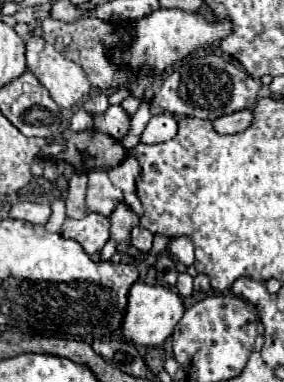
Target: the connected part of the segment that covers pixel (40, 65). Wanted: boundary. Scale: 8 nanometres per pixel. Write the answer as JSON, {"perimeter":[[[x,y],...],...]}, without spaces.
{"perimeter":[[[31,37],[27,41],[27,67],[41,81],[41,85],[47,87],[47,91],[51,93],[51,99],[61,109],[73,109],[91,91],[91,83],[89,83],[87,75],[85,75],[85,71],[79,65],[75,65],[73,61],[65,59],[59,51],[55,51],[55,47],[49,45],[43,37]]]}

